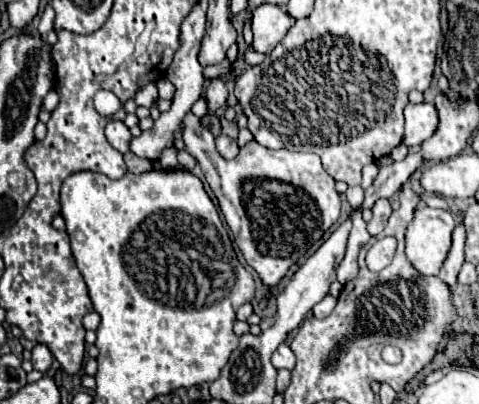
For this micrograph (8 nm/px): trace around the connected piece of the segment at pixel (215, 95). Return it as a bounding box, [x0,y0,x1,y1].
[200,79,228,129]

